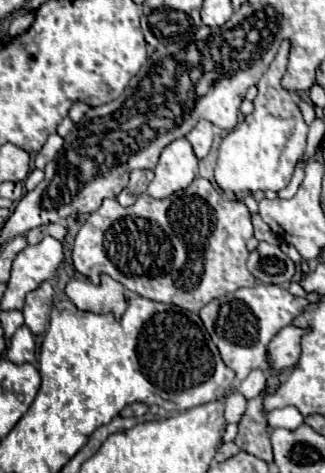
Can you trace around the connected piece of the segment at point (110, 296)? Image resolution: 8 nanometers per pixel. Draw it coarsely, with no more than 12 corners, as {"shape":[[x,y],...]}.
{"shape":[[108,275],[100,283],[72,279],[64,293],[80,311],[126,309],[124,287]]}

